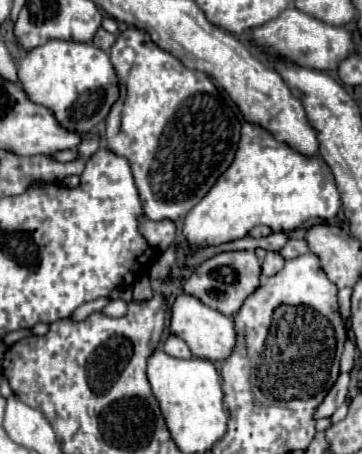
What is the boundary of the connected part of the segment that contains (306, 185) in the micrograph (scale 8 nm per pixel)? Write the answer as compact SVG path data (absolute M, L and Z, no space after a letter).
M245 122L233 164L219 176L219 180L205 194L205 198L185 216L183 236L195 250L195 246L219 246L223 242L233 242L235 238L245 238L253 226L261 224L269 226L273 232L291 232L305 222L329 220L339 210L341 210L339 190L323 158L307 158L289 148L285 142L275 140L273 134L269 134L265 128Z

